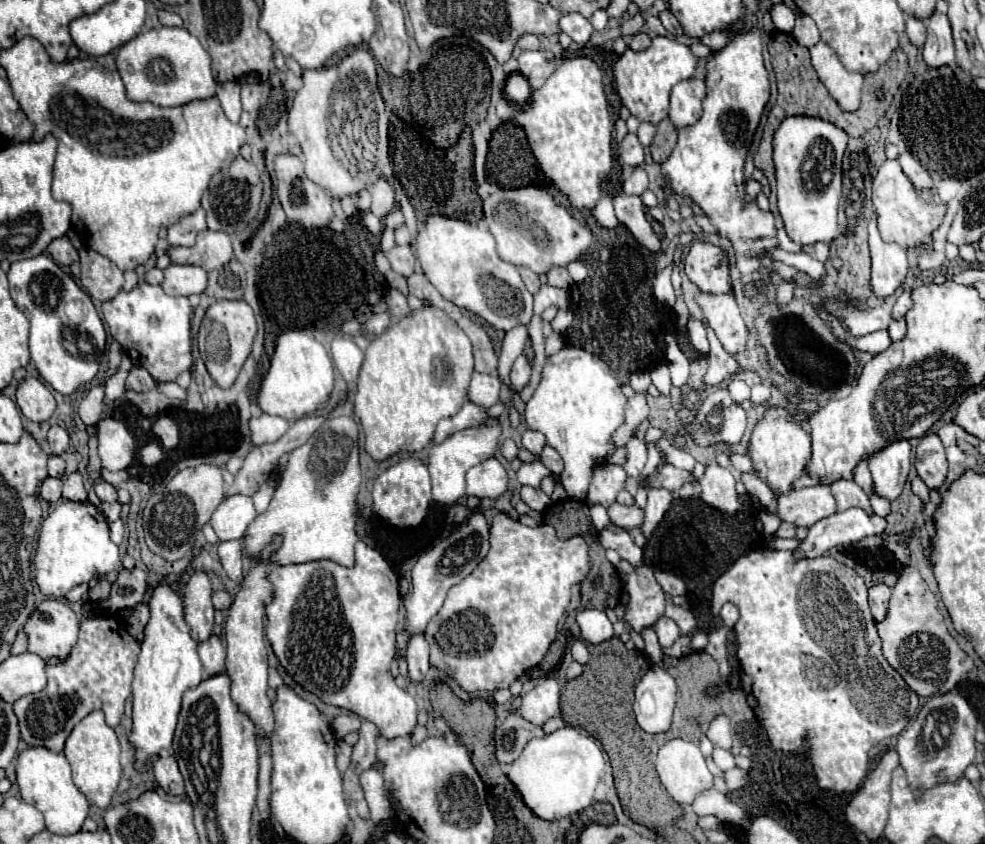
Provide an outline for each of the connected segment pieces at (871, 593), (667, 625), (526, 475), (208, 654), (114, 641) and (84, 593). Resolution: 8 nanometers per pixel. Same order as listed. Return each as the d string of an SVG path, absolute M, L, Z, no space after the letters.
M876 584L868 590L868 602L872 608L872 616L876 622L882 622L888 614L888 602L892 598L892 590L886 584Z
M662 618L662 620L658 620L658 624L656 624L656 634L658 634L658 640L660 640L660 646L662 648L670 648L678 638L680 638L680 628L678 628L678 624L674 622L674 620L670 620L670 618Z
M534 460L534 462L524 462L516 474L518 474L518 482L522 486L538 488L542 478L546 478L550 474L550 470L542 464L542 460Z
M212 636L206 644L198 644L198 656L202 660L206 676L216 676L216 674L224 672L226 650L224 650L220 638Z
M84 618L80 624L78 644L70 656L46 668L48 686L42 692L24 696L14 704L22 738L28 744L42 744L54 752L62 752L74 724L94 710L104 710L106 722L116 728L124 714L124 700L130 696L138 654L140 644L114 618Z
M88 583L81 584L80 586L77 586L76 588L69 591L65 595L65 598L72 603L77 601L87 601L89 600L88 590L89 590Z

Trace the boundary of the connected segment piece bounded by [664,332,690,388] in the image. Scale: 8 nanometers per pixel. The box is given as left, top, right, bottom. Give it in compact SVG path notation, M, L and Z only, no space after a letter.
M668 332L664 336L666 342L666 360L668 360L668 370L670 370L670 378L672 378L672 386L680 388L686 384L688 380L688 370L690 370L690 362L688 358L682 354L682 350L678 348L678 340L674 332Z

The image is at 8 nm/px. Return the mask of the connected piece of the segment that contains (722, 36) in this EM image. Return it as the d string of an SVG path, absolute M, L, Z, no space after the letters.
M712 32L712 34L702 36L702 38L700 38L700 44L708 46L710 50L718 50L718 48L722 48L722 46L726 44L728 36L730 36L728 32Z

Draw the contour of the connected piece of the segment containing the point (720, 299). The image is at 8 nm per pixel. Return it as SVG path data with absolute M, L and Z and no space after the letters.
M696 290L696 302L704 312L706 322L716 332L718 340L730 354L740 354L746 348L748 330L732 294L706 294Z

